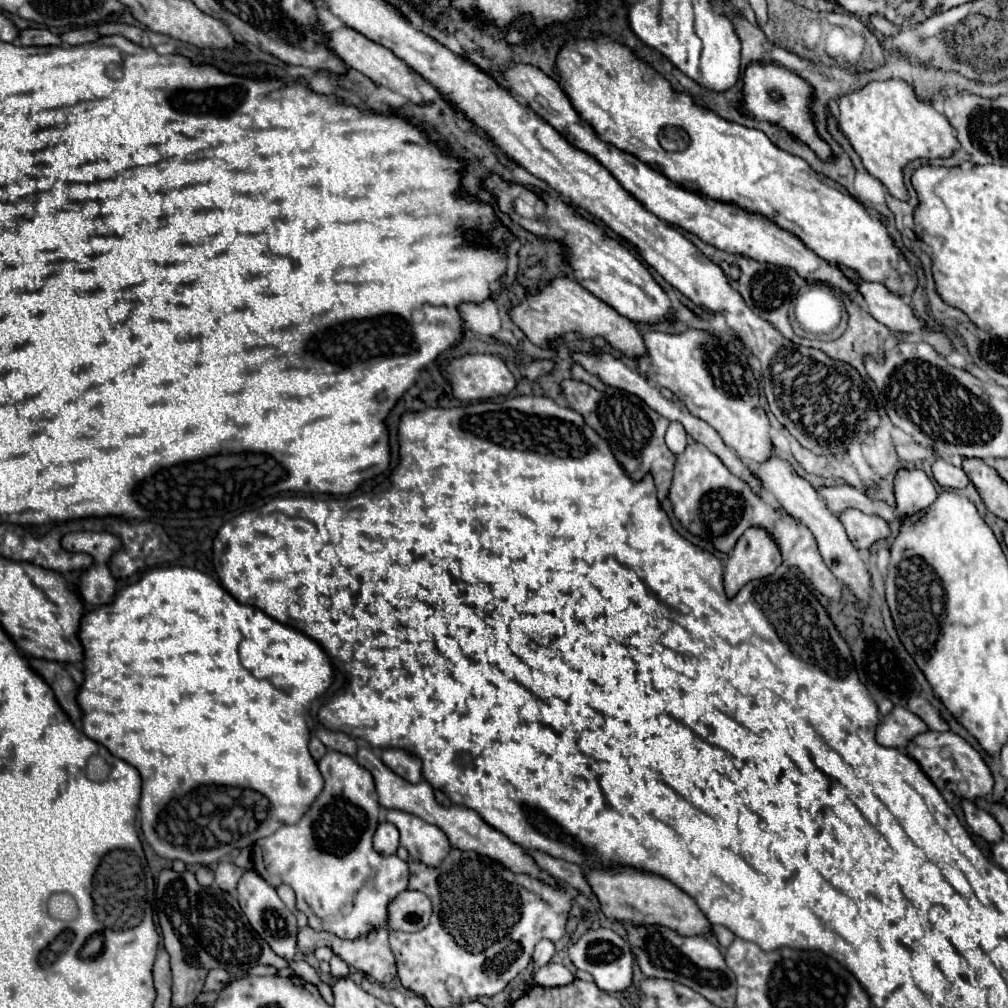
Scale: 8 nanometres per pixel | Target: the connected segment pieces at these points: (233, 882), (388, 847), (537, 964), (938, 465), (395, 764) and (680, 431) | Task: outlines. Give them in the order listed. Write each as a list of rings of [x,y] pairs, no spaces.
[[[221,860],[219,864],[217,864],[217,870],[215,870],[215,882],[217,882],[217,886],[221,888],[221,890],[225,890],[225,892],[233,892],[235,888],[237,888],[237,882],[239,882],[239,878],[243,876],[243,868],[239,868],[239,866],[235,866],[233,862],[229,862],[229,860]]]
[[[381,822],[373,836],[373,848],[381,854],[395,854],[399,848],[399,832],[393,824]]]
[[[541,940],[541,942],[535,946],[535,954],[533,954],[533,972],[539,970],[541,966],[549,964],[549,960],[551,960],[553,954],[555,954],[555,946],[553,946],[553,942],[549,942],[549,940]]]
[[[937,458],[937,462],[933,464],[933,478],[945,488],[965,488],[969,484],[969,478],[963,468],[957,468],[943,458]]]
[[[385,748],[381,752],[381,760],[385,760],[385,764],[389,764],[389,768],[393,768],[393,772],[397,772],[401,778],[409,780],[409,782],[421,782],[423,774],[421,774],[421,760],[401,748]]]
[[[671,422],[667,428],[667,434],[665,434],[665,442],[673,454],[681,454],[687,446],[685,428],[681,428],[681,424],[677,424],[677,422]]]

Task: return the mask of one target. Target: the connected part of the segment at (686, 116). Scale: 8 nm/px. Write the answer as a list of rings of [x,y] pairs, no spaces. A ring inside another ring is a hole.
[[[587,38],[567,42],[557,56],[557,70],[565,80],[565,92],[573,100],[573,106],[577,108],[577,112],[581,112],[581,118],[593,126],[593,130],[601,136],[601,140],[621,148],[623,152],[637,156],[639,160],[645,160],[645,164],[657,168],[657,172],[669,176],[669,180],[681,184],[683,188],[701,192],[713,200],[733,202],[749,212],[759,212],[767,216],[781,228],[801,238],[805,246],[811,248],[815,254],[819,254],[831,264],[855,270],[863,280],[879,282],[889,292],[901,296],[911,296],[915,292],[917,286],[915,268],[905,260],[901,250],[895,246],[891,234],[887,232],[885,216],[863,206],[835,180],[811,170],[811,166],[803,158],[777,148],[761,130],[727,122],[717,114],[697,106],[691,100],[691,96],[673,92],[669,82],[663,76],[655,74],[645,62],[635,58],[629,48],[609,38]],[[647,76],[653,76],[655,80],[645,82]],[[665,126],[685,128],[691,138],[689,148],[683,152],[665,152],[657,140],[659,130]]]

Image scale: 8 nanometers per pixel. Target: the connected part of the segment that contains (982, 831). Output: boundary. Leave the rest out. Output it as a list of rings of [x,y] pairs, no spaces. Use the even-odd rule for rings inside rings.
[[[963,800],[961,808],[963,808],[965,820],[967,820],[973,834],[979,834],[989,844],[997,844],[1003,840],[1003,830],[999,826],[999,822],[989,812],[977,808],[971,800]]]

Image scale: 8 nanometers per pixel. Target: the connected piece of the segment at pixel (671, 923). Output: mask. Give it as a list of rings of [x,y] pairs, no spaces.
[[[617,868],[617,872],[587,872],[587,880],[609,920],[631,926],[667,926],[679,936],[711,934],[711,922],[701,912],[697,902],[661,876],[637,872],[635,868]]]

